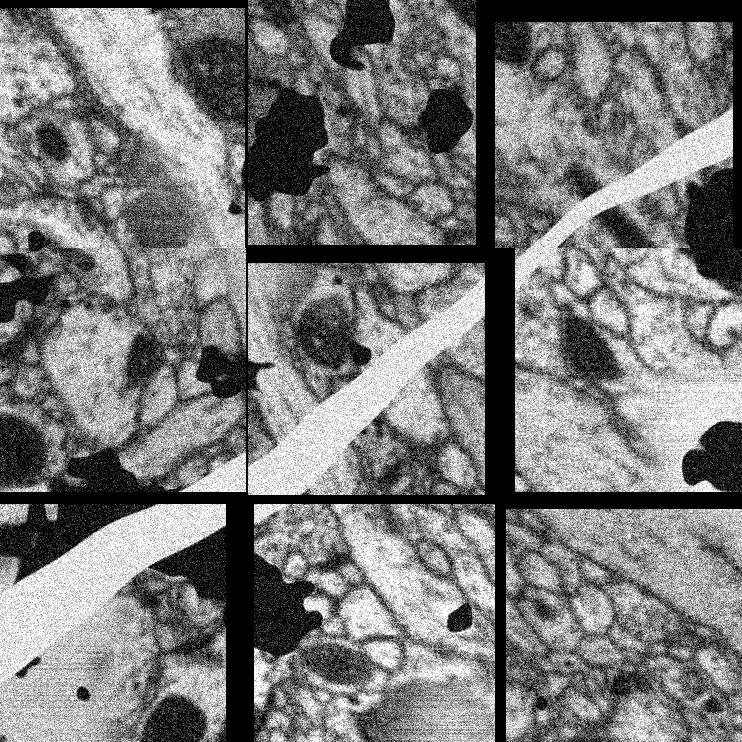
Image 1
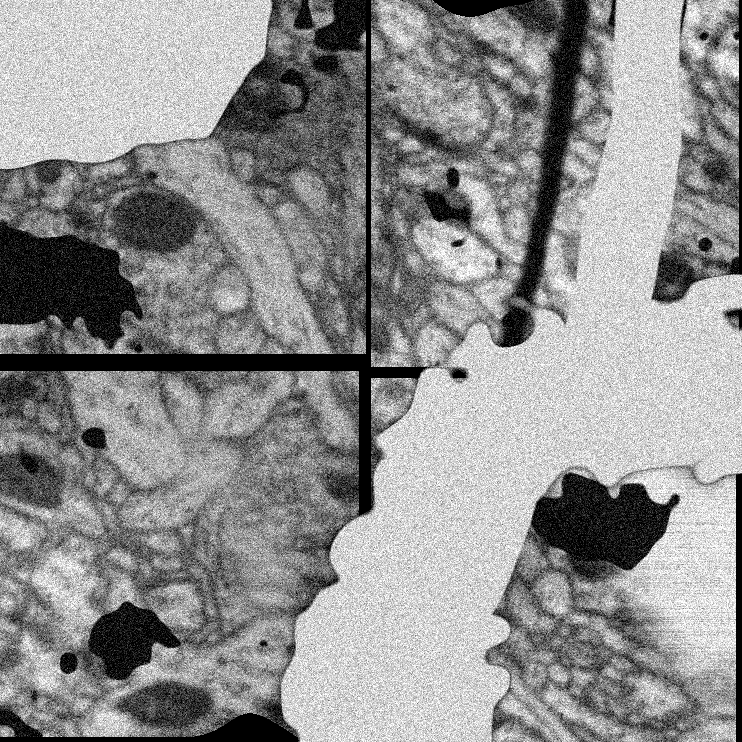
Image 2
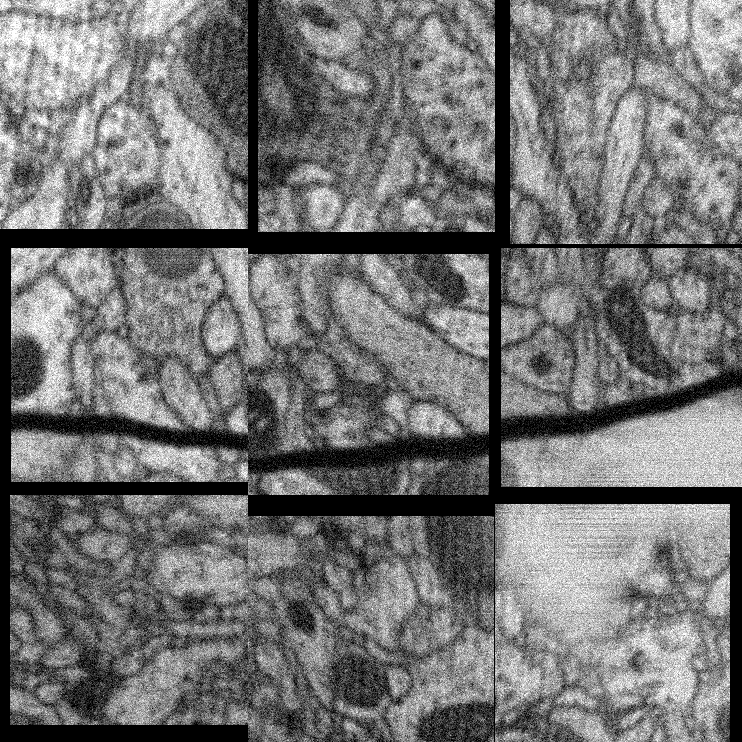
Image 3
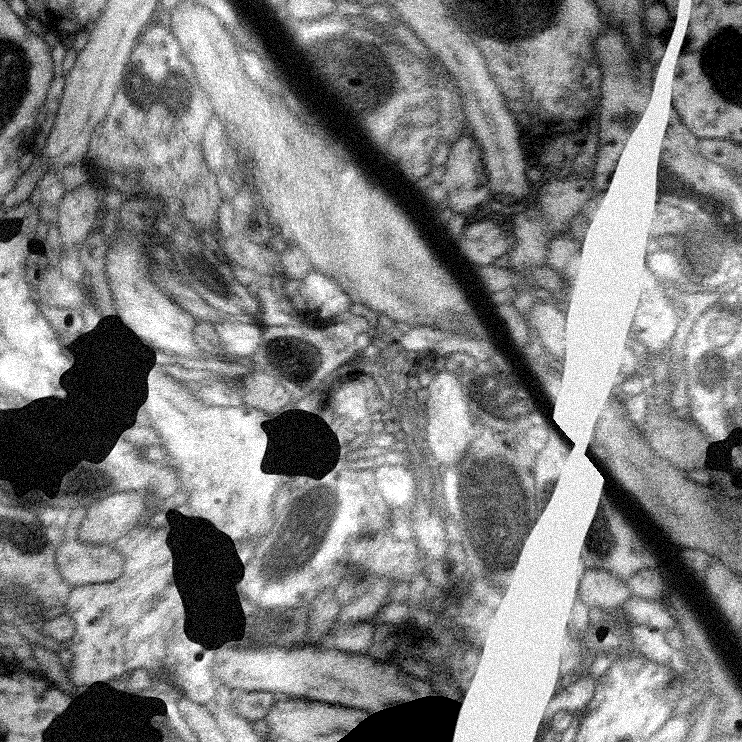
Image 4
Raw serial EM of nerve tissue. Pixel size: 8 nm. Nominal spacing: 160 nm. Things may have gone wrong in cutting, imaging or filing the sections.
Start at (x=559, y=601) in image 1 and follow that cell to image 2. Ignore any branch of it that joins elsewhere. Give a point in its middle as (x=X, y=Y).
(x=520, y=605)

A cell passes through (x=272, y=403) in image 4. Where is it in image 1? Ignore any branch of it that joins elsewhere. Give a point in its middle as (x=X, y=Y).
(x=218, y=328)

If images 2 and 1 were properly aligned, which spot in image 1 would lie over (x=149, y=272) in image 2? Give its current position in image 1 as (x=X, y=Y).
(x=152, y=263)

